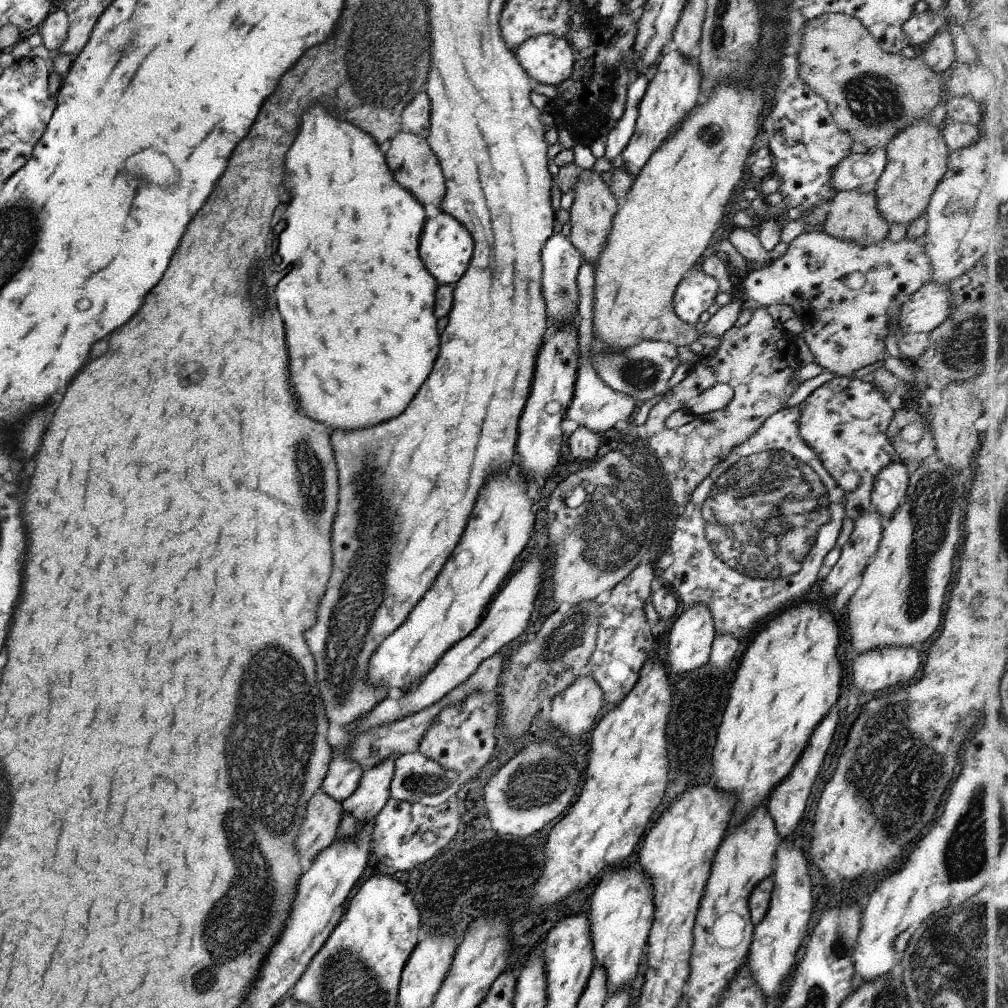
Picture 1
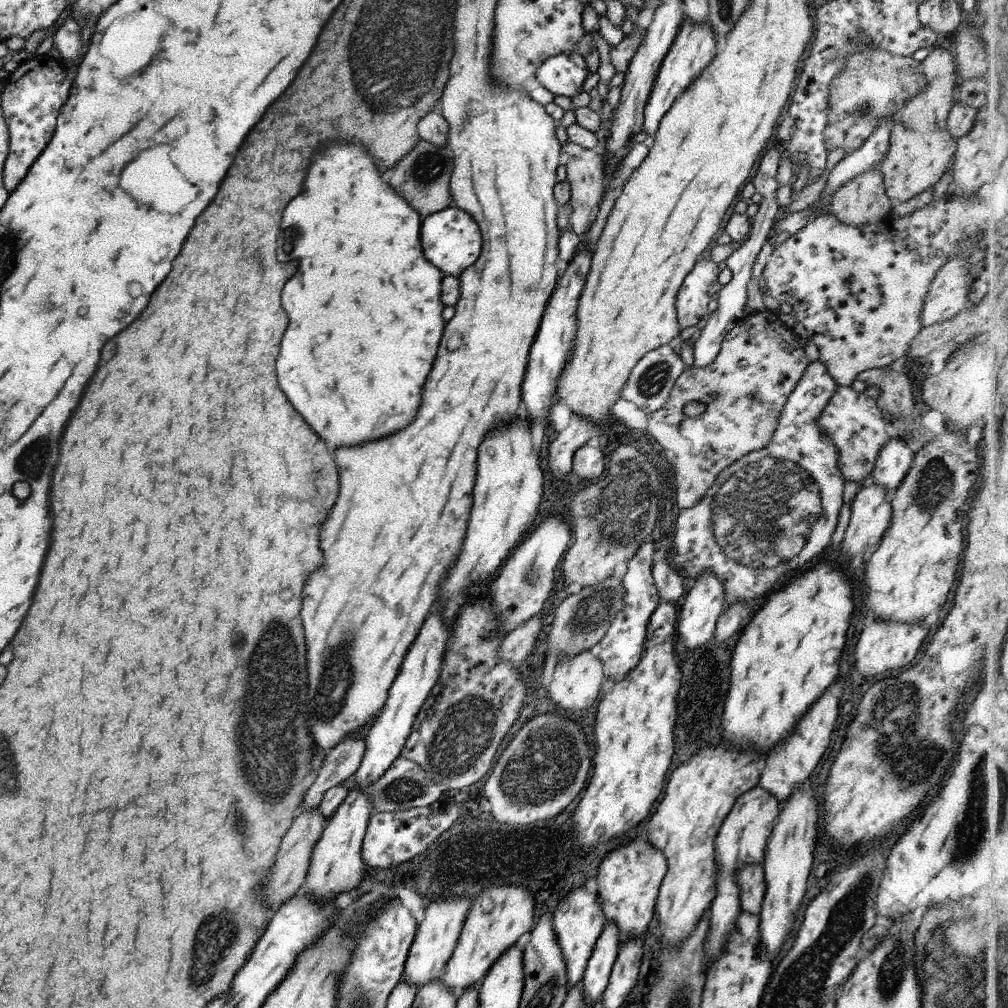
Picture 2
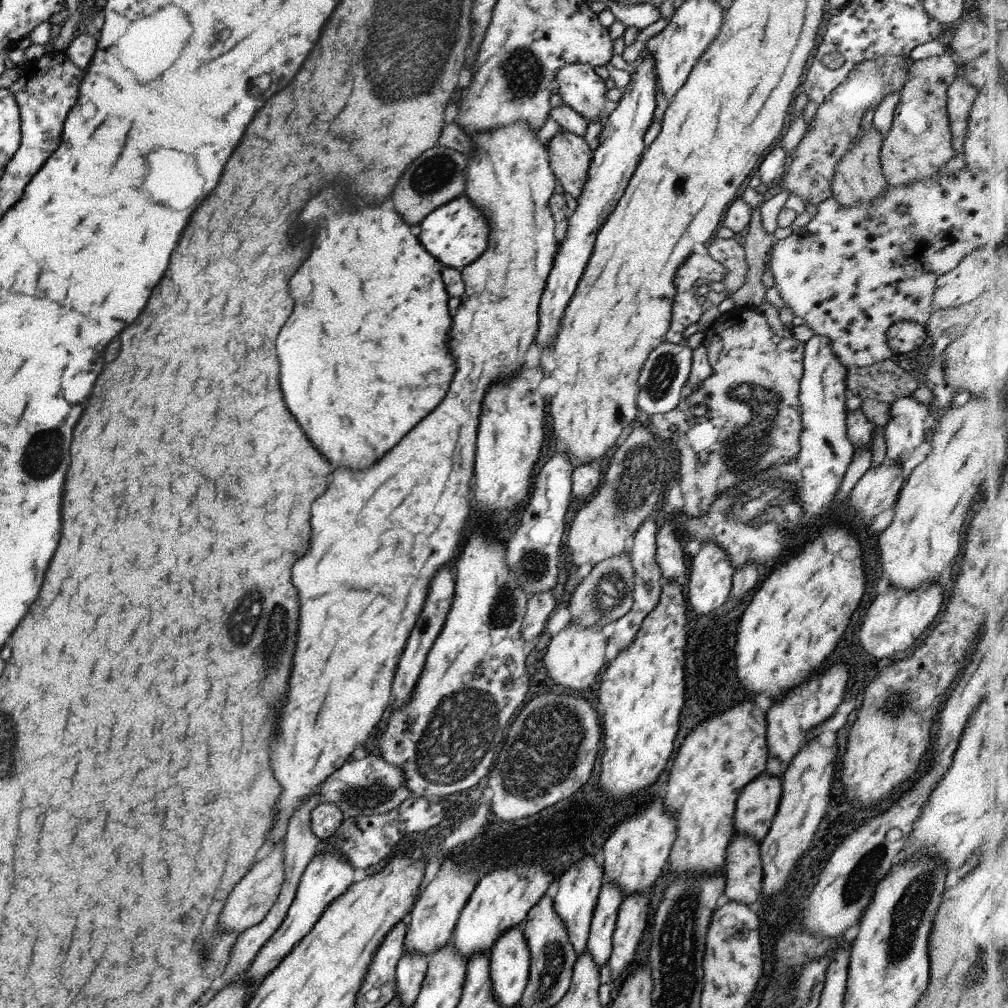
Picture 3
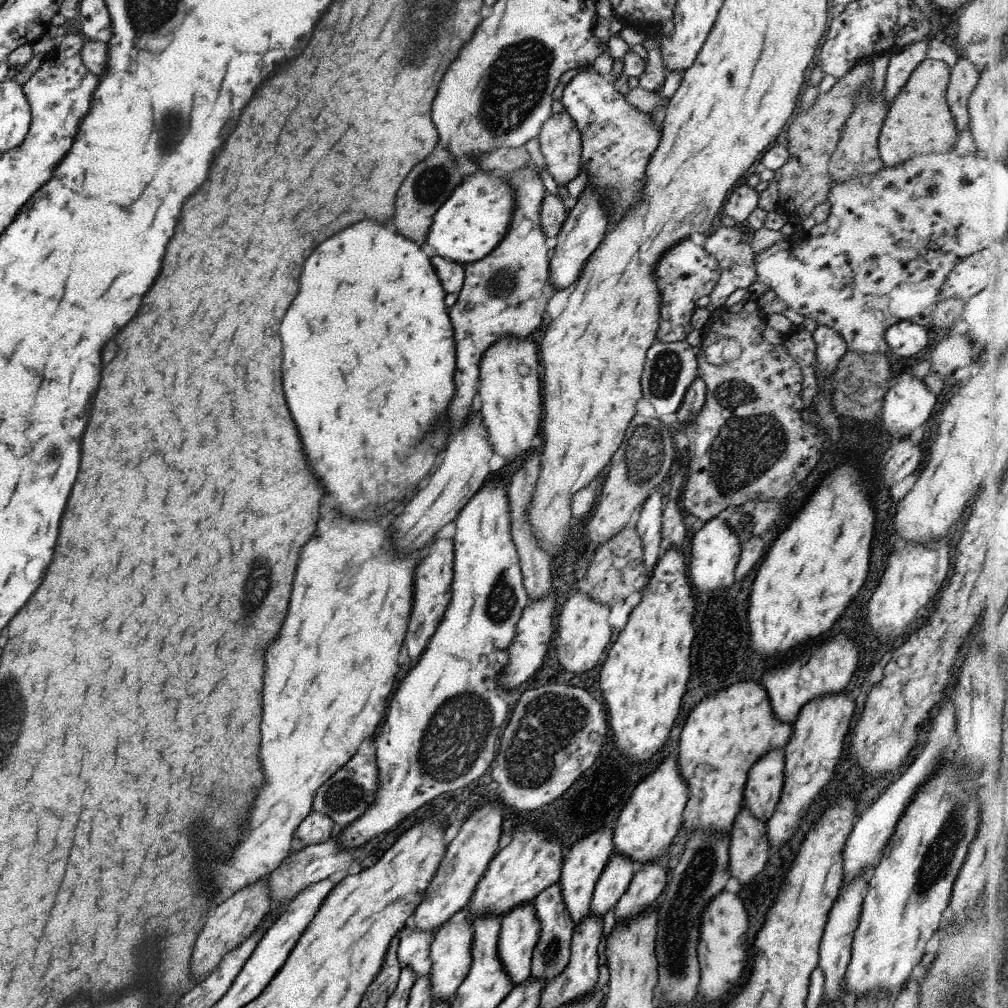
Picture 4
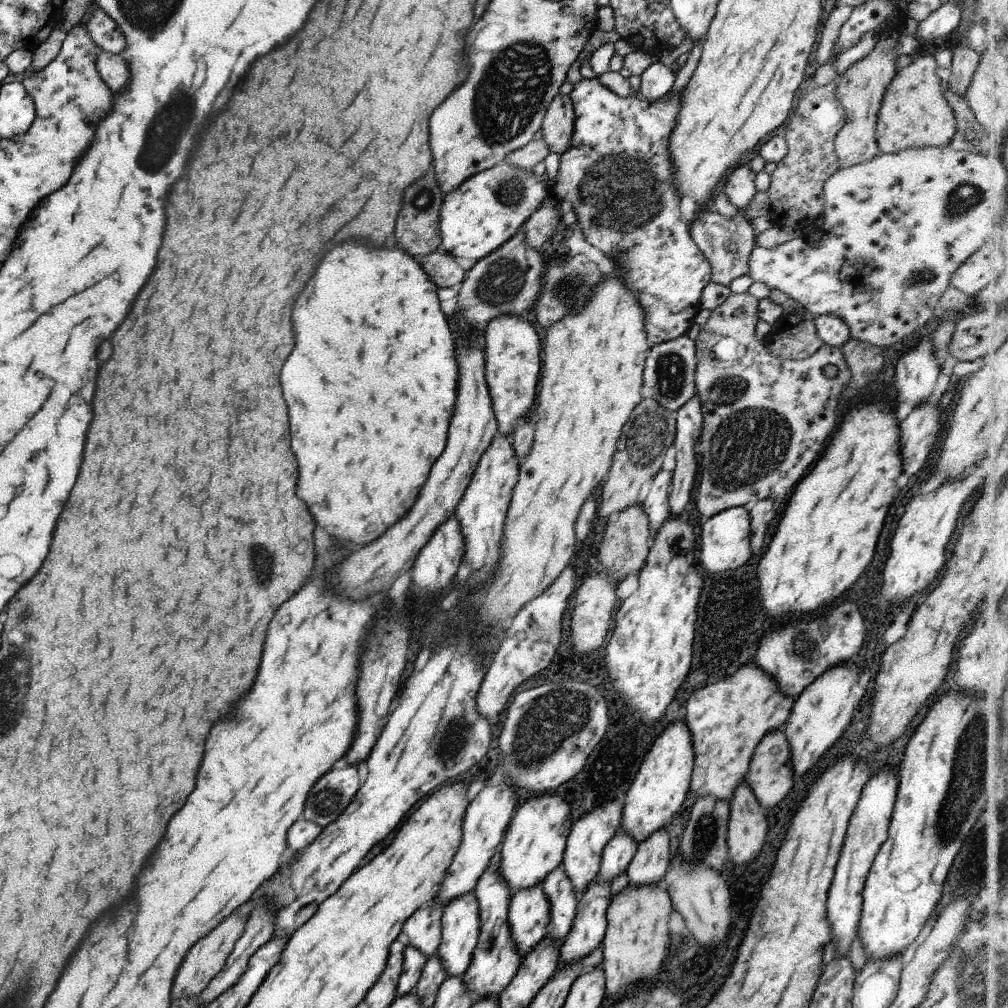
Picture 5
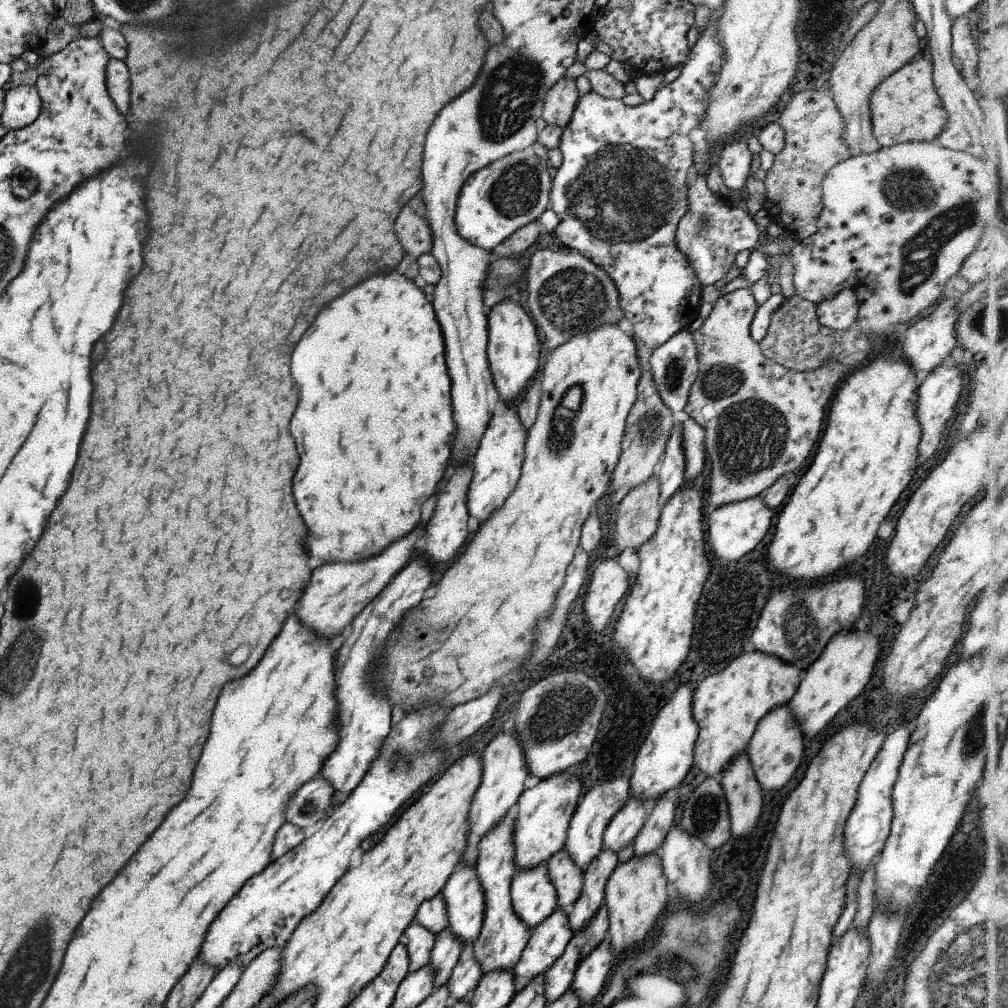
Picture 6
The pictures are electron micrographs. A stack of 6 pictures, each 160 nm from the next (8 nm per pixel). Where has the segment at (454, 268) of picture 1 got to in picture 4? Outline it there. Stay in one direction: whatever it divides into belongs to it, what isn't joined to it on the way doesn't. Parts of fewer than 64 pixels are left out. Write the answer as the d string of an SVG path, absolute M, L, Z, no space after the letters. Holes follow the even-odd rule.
M483 169L466 170L461 182L453 189L447 200L440 204L432 216L432 223L424 242L431 246L437 255L448 258L462 266L488 255L507 232L514 208L514 190L504 178L503 175L491 174Z

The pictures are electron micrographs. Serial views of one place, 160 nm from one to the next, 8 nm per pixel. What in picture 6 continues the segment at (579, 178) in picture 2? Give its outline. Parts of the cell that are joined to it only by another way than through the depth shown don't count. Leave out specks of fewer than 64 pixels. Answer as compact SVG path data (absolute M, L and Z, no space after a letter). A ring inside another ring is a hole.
M559 78L559 82L551 86L551 90L543 98L540 118L547 126L559 126L563 130L573 114L577 100L575 79Z

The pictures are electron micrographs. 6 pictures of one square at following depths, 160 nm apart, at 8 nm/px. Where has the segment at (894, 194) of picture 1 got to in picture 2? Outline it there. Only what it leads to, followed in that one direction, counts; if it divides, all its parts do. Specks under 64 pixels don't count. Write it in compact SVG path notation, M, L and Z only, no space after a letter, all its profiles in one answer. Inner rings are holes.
M937 47L920 63L920 70L928 85L890 117L889 145L878 167L884 194L893 204L906 202L933 186L950 166L951 156L955 153L956 141L945 128L958 85L954 57L944 48Z

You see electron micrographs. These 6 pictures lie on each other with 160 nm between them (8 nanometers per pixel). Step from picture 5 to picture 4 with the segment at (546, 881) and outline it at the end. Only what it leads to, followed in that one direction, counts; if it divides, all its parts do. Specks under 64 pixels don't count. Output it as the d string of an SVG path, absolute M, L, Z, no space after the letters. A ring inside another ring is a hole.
M557 883L547 885L531 902L534 906L535 916L540 924L540 931L537 942L532 950L530 962L531 979L539 979L547 982L554 979L554 976L563 970L567 964L570 950L570 938L574 931L574 922L569 916L569 911L565 908L561 889Z

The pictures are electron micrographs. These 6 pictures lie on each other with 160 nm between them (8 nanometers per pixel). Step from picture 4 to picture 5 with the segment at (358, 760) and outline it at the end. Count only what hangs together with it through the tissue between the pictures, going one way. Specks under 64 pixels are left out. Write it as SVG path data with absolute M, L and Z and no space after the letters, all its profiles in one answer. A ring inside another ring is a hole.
M347 764L339 770L331 769L309 790L300 816L322 829L342 814L358 790L359 778L355 764Z

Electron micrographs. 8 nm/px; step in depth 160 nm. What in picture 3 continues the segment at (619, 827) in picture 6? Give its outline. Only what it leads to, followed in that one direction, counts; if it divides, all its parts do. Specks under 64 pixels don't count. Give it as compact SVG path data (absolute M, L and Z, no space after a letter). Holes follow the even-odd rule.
M602 881L589 923L586 950L598 966L608 962L615 917L624 899L622 890L611 881Z

